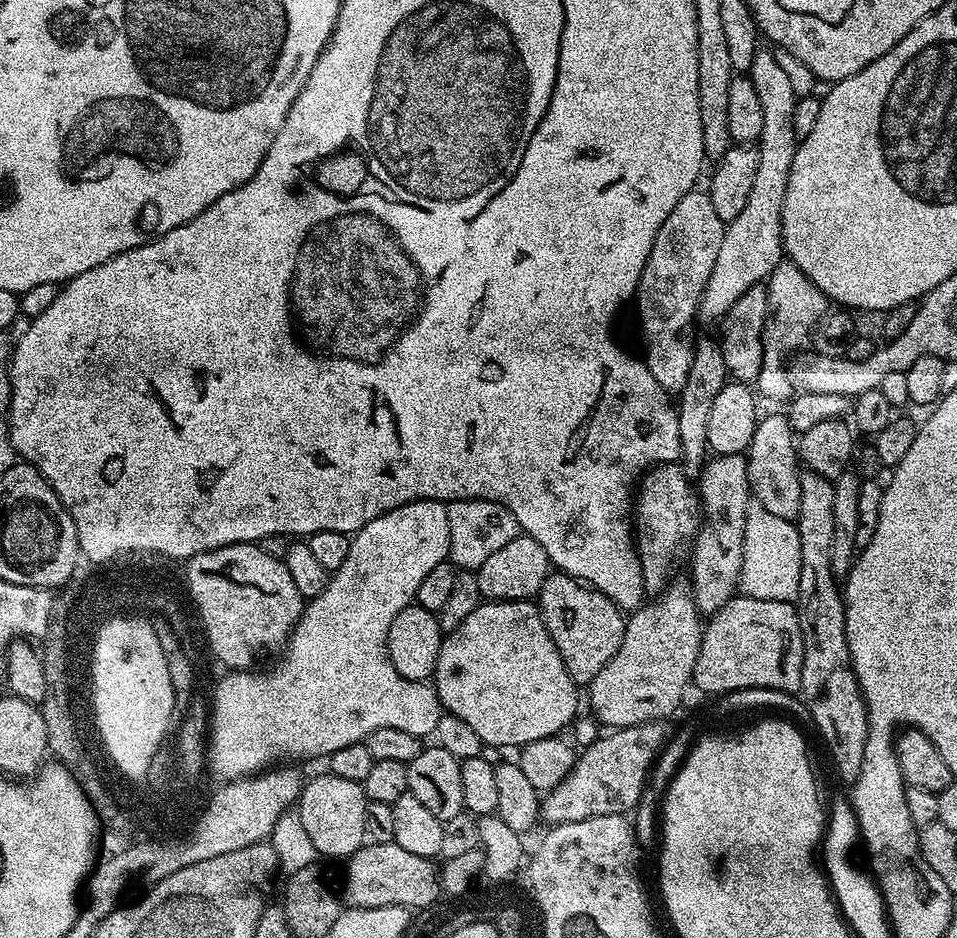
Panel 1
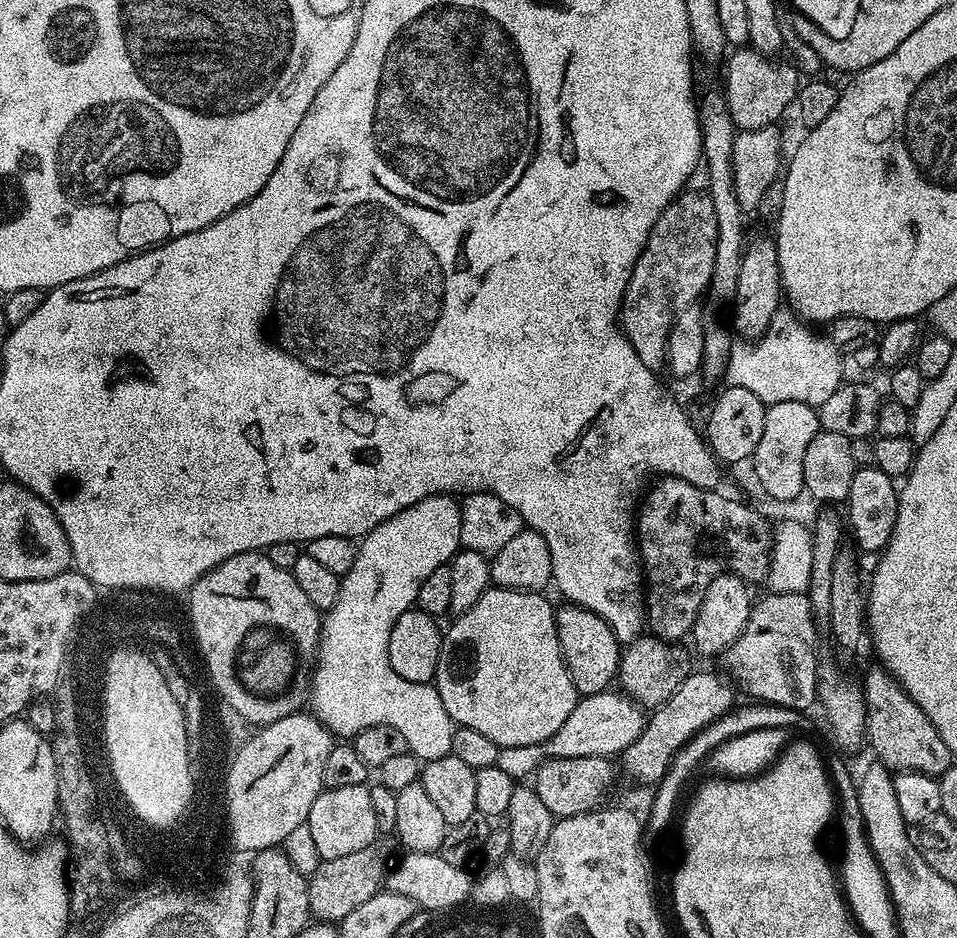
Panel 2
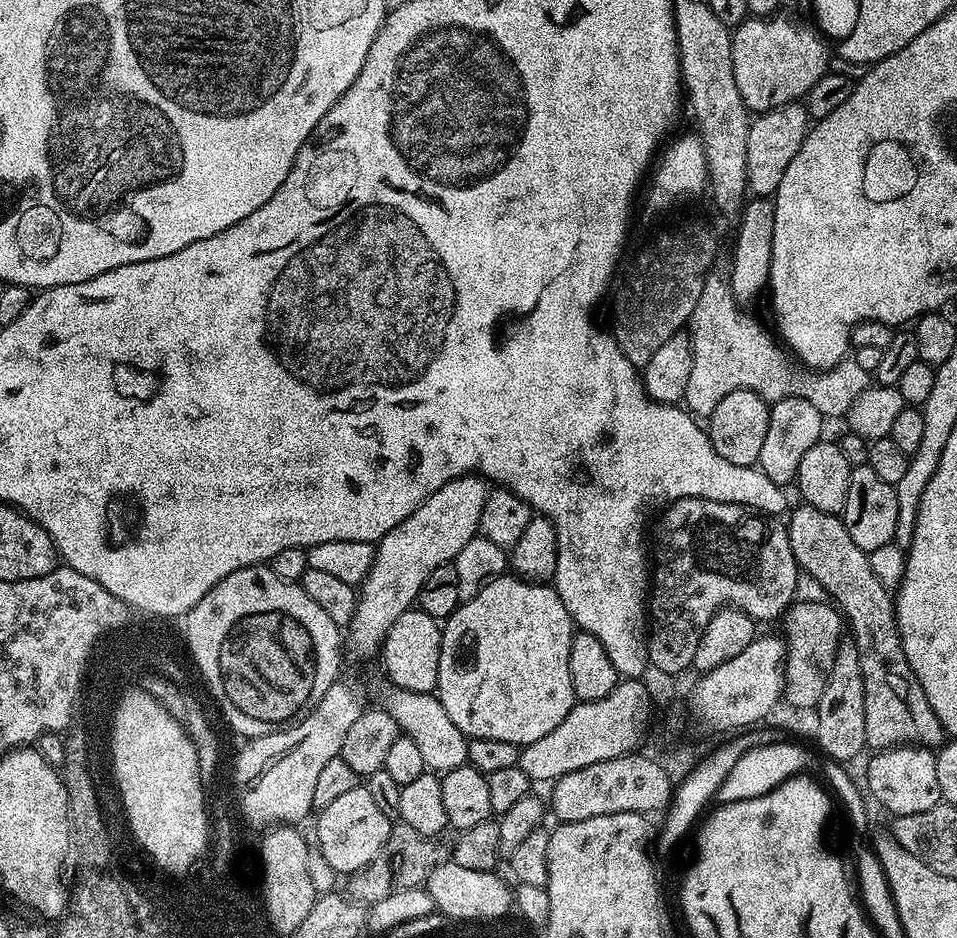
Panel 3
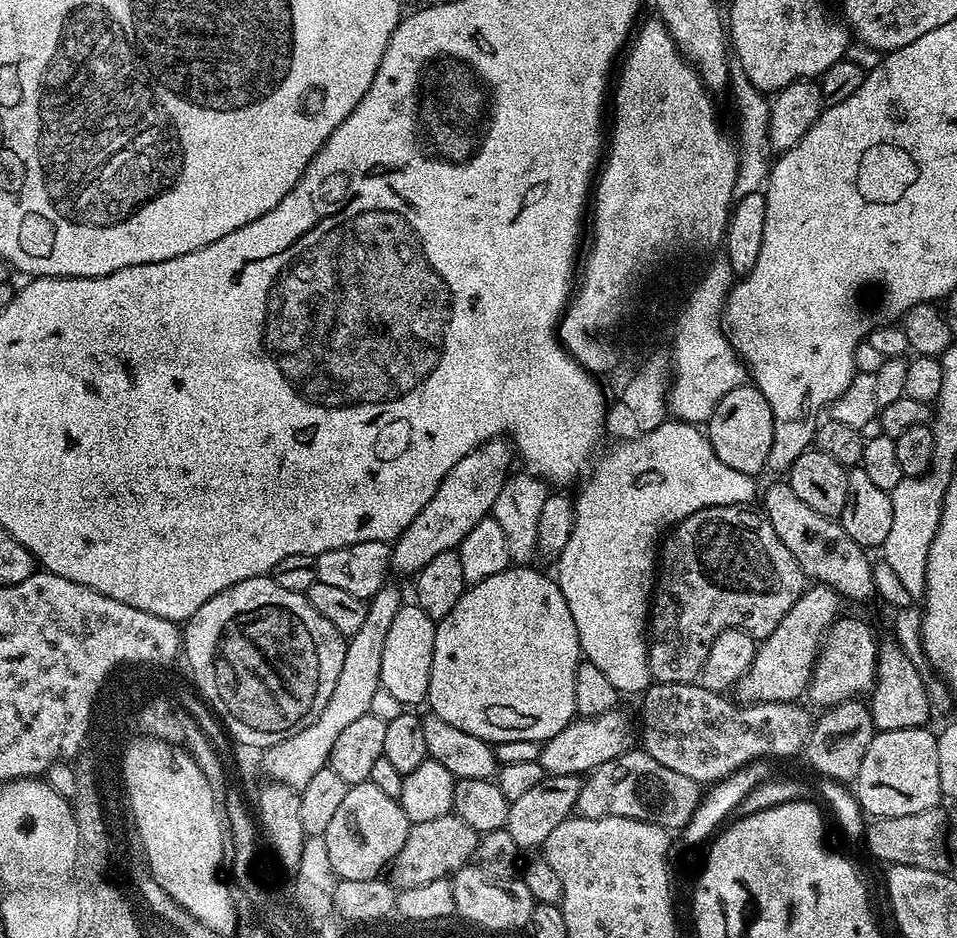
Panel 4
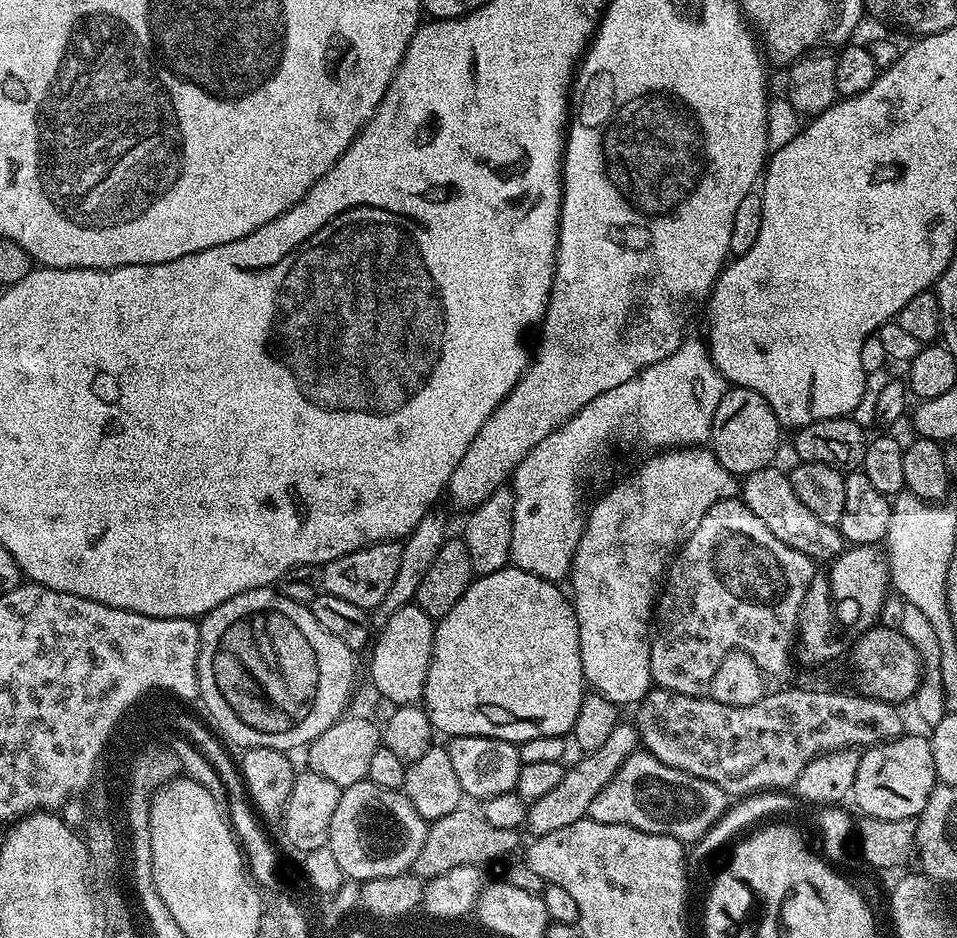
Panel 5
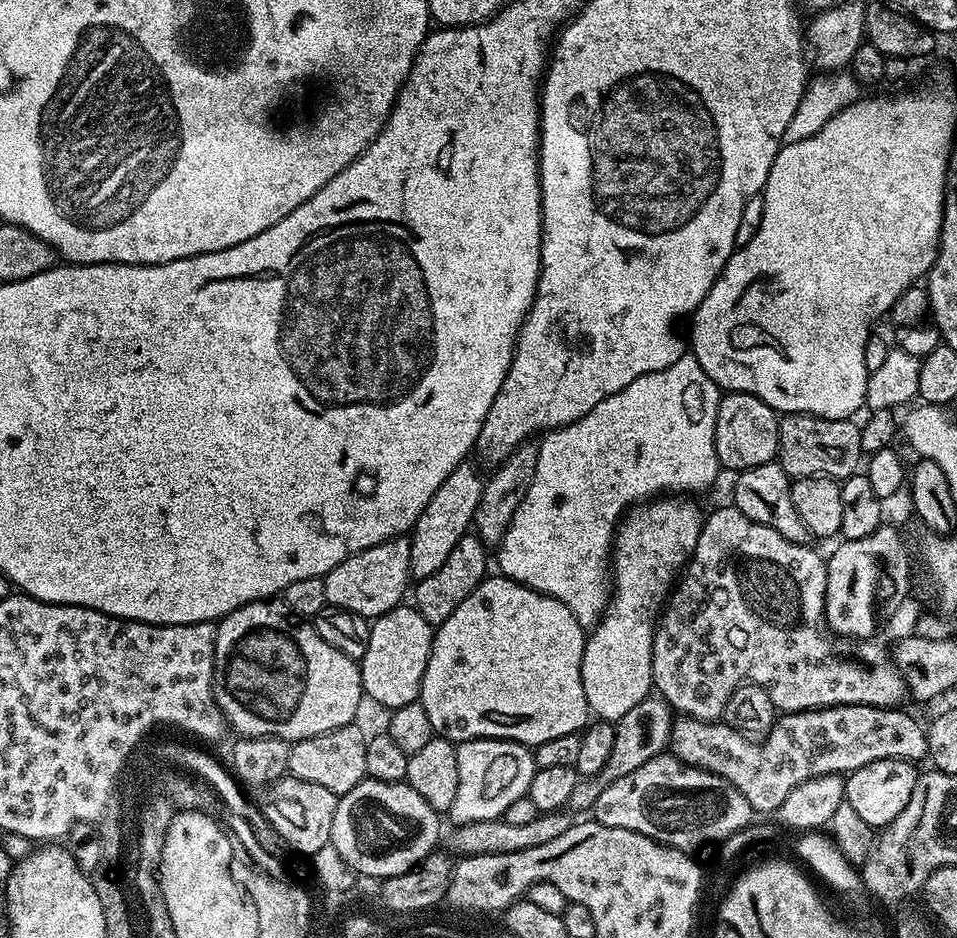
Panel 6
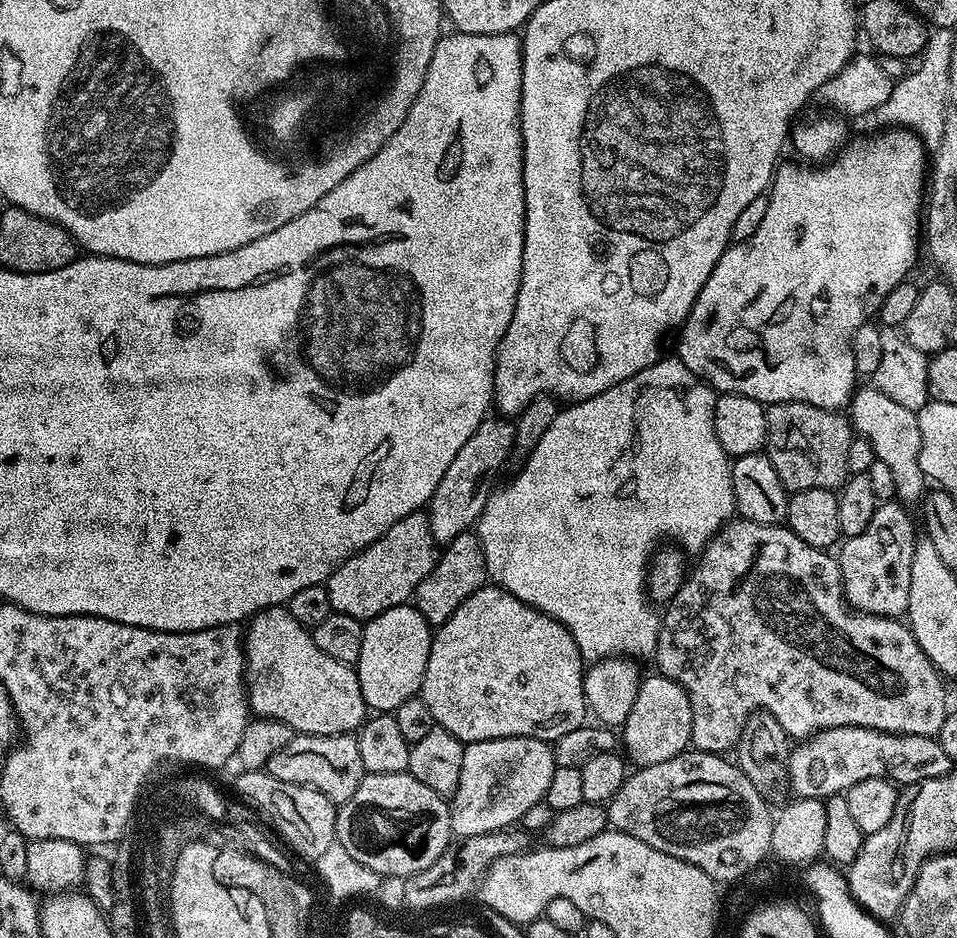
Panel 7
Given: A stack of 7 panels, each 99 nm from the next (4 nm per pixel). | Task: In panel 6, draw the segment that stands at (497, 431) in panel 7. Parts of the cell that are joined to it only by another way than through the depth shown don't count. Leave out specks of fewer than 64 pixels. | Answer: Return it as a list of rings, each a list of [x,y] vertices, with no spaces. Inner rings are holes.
[[[465,462],[448,475],[446,482],[442,482],[438,490],[434,490],[434,498],[426,502],[426,510],[422,510],[410,533],[413,581],[434,574],[434,570],[438,570],[442,562],[446,562],[450,550],[454,550],[458,538],[469,535],[476,518],[478,502],[484,493],[484,481],[485,477],[480,476],[479,470],[472,465],[472,462]]]

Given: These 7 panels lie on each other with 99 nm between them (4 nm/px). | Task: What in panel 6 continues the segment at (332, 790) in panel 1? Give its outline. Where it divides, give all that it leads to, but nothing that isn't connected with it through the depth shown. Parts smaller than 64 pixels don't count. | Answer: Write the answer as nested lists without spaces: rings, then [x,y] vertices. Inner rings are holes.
[[[365,778],[354,790],[343,793],[337,799],[334,810],[334,826],[331,843],[341,858],[351,866],[353,873],[387,878],[406,874],[412,868],[419,868],[433,852],[437,851],[436,839],[440,836],[441,813],[434,811],[430,802],[418,794],[407,782],[378,782]]]

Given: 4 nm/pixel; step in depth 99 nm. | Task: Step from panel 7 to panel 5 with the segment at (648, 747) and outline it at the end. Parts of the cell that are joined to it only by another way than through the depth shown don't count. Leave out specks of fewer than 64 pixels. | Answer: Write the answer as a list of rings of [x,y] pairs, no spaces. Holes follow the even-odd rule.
[[[621,722],[616,724],[613,733],[606,738],[605,745],[600,746],[594,752],[579,757],[580,760],[572,768],[570,766],[565,771],[562,781],[558,782],[553,790],[527,807],[526,826],[530,828],[531,835],[533,837],[545,836],[585,819],[590,804],[598,796],[599,791],[618,772],[622,762],[637,751],[639,744],[639,732],[633,723]]]

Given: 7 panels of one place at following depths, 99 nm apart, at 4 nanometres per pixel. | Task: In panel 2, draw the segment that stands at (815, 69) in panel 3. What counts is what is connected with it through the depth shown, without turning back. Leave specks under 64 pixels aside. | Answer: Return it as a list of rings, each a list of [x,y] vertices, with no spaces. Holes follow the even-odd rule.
[[[740,46],[735,49],[736,52],[727,57],[724,68],[724,101],[730,110],[730,116],[735,127],[741,132],[746,130],[762,130],[763,128],[773,127],[777,123],[776,119],[787,110],[788,104],[793,103],[794,94],[800,91],[802,76],[796,73],[796,68],[792,64],[783,64],[780,58],[763,56],[751,46]]]

